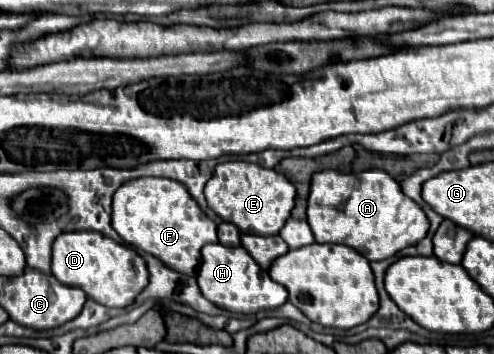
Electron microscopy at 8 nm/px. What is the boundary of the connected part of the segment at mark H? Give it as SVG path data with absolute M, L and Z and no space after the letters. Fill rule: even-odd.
M205 244L201 248L201 266L197 272L197 282L199 282L203 296L209 302L221 306L227 312L235 312L235 314L255 314L259 310L273 310L273 308L279 308L281 304L287 302L287 288L273 282L263 268L257 268L257 262L241 246L227 248L223 244Z

